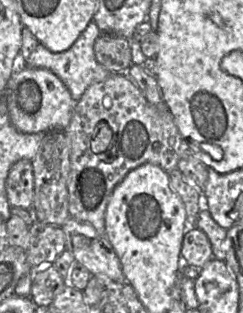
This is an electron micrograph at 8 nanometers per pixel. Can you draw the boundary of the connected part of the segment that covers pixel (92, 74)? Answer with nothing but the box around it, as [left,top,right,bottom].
[24,20,114,102]

